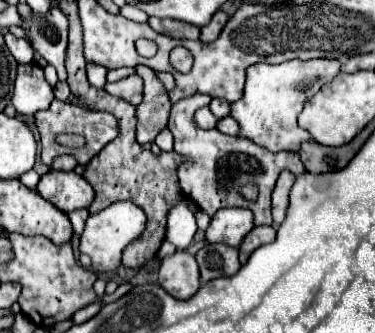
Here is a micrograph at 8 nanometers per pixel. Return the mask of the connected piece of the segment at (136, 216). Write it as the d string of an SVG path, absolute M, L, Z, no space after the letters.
M129 201L113 203L105 207L99 213L93 213L85 221L85 229L81 233L81 245L79 251L87 253L91 257L91 265L95 271L105 273L105 271L115 271L121 265L121 253L125 245L129 245L135 237L139 237L145 229L145 213Z

